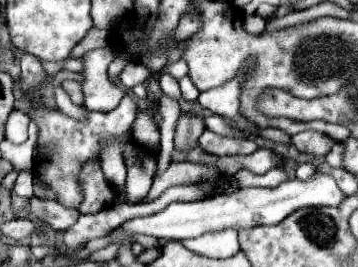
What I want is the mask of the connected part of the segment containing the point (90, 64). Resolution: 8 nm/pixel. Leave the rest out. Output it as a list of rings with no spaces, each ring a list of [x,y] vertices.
[[[112,47],[90,51],[84,57],[86,71],[82,89],[84,89],[84,107],[88,111],[112,111],[124,97],[124,93],[114,83],[110,83],[106,73],[112,59],[114,59]]]

